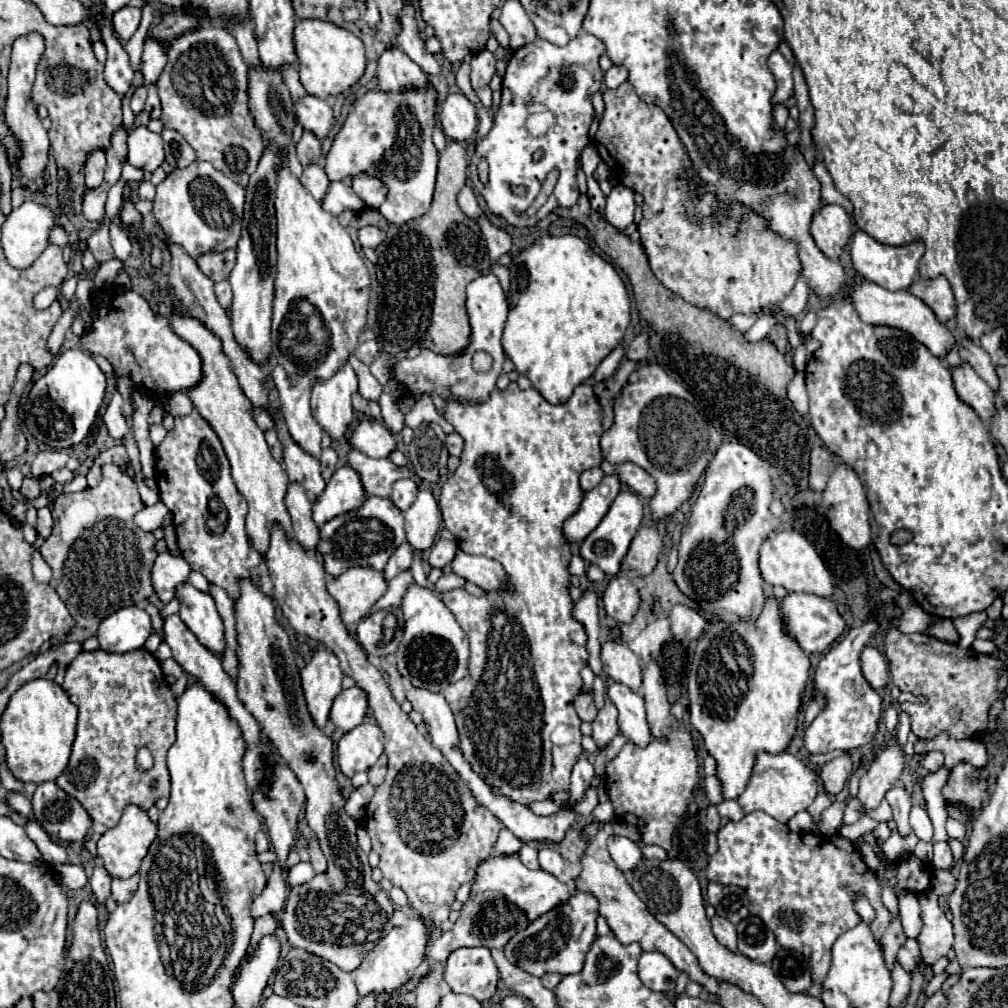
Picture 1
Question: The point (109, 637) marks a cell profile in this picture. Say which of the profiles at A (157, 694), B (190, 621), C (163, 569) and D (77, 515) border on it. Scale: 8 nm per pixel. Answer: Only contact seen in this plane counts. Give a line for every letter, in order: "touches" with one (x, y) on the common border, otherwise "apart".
A: touches (121, 653)
B: apart
C: apart
D: touches (115, 611)

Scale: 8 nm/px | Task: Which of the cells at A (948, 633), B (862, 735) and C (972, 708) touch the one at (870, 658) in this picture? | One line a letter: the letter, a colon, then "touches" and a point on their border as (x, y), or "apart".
A: apart
B: touches (862, 672)
C: touches (887, 666)

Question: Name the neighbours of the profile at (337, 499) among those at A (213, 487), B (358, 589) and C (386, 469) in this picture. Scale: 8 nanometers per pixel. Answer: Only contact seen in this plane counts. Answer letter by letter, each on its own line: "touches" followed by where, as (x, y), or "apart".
A: apart
B: apart
C: touches (360, 477)

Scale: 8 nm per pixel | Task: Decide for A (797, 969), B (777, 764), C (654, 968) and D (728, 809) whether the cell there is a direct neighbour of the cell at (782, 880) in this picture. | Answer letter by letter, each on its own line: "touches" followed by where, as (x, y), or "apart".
A: touches (804, 955)
B: touches (768, 815)
C: apart
D: touches (738, 820)

